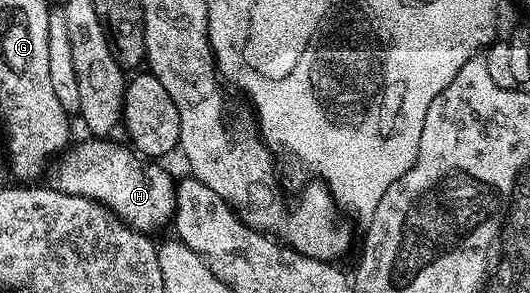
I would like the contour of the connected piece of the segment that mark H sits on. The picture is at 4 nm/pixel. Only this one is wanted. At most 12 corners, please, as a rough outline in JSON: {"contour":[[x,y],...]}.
{"contour":[[88,137],[51,168],[55,191],[135,231],[173,222],[176,184],[131,146]]}

